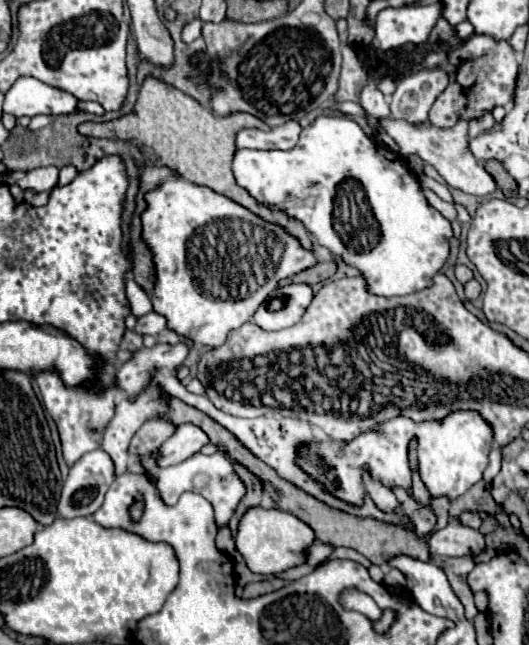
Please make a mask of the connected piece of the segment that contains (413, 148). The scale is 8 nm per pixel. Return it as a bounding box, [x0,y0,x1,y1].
[378,117,494,195]

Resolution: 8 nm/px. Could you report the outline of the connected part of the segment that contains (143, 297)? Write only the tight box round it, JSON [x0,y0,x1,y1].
[126,279,152,317]

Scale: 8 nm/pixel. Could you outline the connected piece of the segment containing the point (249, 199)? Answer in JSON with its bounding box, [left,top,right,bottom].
[78,77,312,249]

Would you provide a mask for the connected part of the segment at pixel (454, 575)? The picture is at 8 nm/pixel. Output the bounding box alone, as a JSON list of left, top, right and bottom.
[440,555,478,621]

